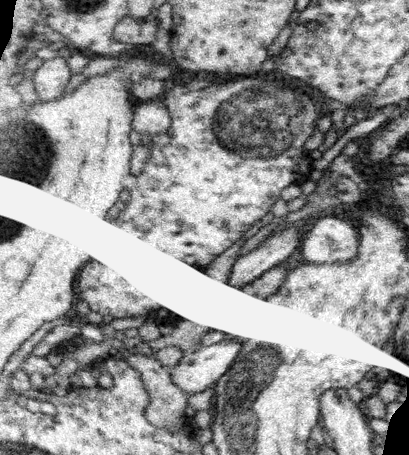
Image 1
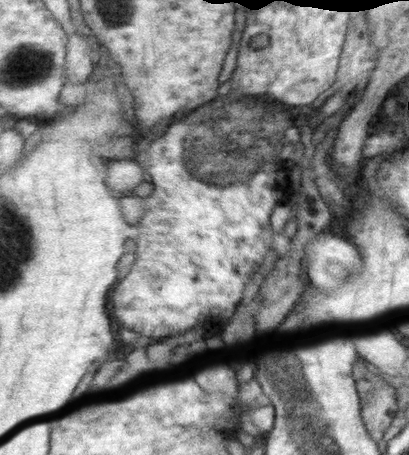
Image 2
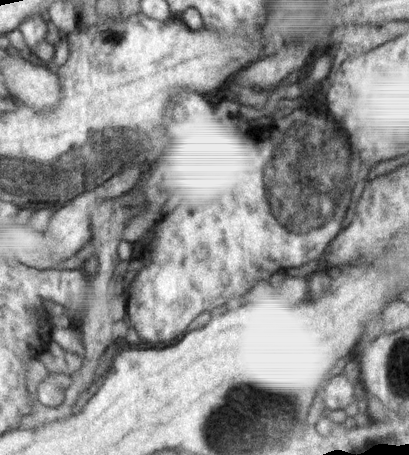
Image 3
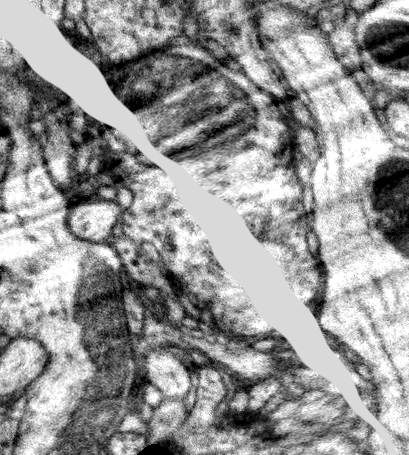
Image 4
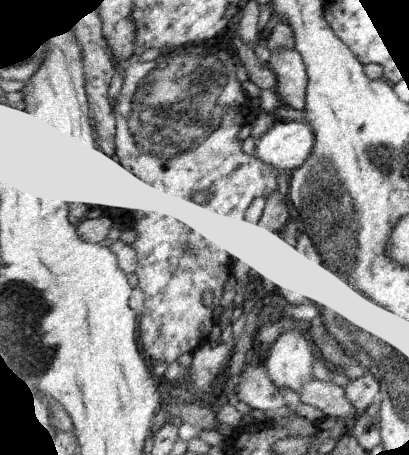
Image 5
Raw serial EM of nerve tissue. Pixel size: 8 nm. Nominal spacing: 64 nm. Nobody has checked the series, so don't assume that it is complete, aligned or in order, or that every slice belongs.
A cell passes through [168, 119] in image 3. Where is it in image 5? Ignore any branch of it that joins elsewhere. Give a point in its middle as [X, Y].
[289, 145]

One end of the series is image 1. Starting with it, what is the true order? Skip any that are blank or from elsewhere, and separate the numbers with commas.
1, 2, 3, 4, 5

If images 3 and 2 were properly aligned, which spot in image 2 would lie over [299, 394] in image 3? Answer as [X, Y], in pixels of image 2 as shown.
[10, 186]

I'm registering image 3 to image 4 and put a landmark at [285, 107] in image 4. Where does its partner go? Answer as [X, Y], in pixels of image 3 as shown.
[317, 264]

